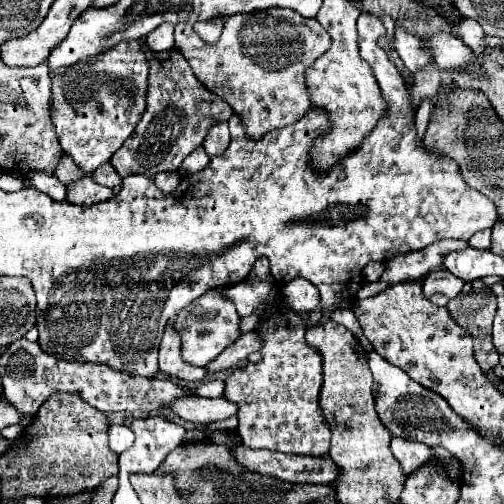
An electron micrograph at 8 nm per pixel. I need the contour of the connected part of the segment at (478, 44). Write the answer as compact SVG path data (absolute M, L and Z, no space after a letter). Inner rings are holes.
M459 17L459 21L457 21L457 25L455 25L455 33L463 39L463 43L465 45L469 45L471 47L471 51L481 51L481 49L485 49L485 43L483 43L483 29L481 29L481 25L475 21L475 19L471 19L471 17Z

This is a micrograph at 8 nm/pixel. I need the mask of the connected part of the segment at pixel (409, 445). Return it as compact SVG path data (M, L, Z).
M391 437L391 451L395 455L395 459L401 463L405 473L411 473L413 469L435 461L433 451L427 445L409 441L409 439L399 439L399 437Z

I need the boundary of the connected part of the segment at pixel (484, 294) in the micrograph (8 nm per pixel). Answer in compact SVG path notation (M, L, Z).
M479 279L465 283L463 291L455 299L451 299L447 309L459 325L471 331L475 341L475 359L481 371L485 375L493 371L495 363L499 361L499 353L491 343L491 325L497 309L497 299L491 289Z

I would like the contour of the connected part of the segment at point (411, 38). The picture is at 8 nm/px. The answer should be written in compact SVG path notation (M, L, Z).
M401 19L397 21L397 29L395 29L395 49L403 59L403 63L407 65L407 69L413 71L413 74L425 67L425 63L429 63L431 59L427 57L427 51L423 51L423 37L409 33L403 27Z

